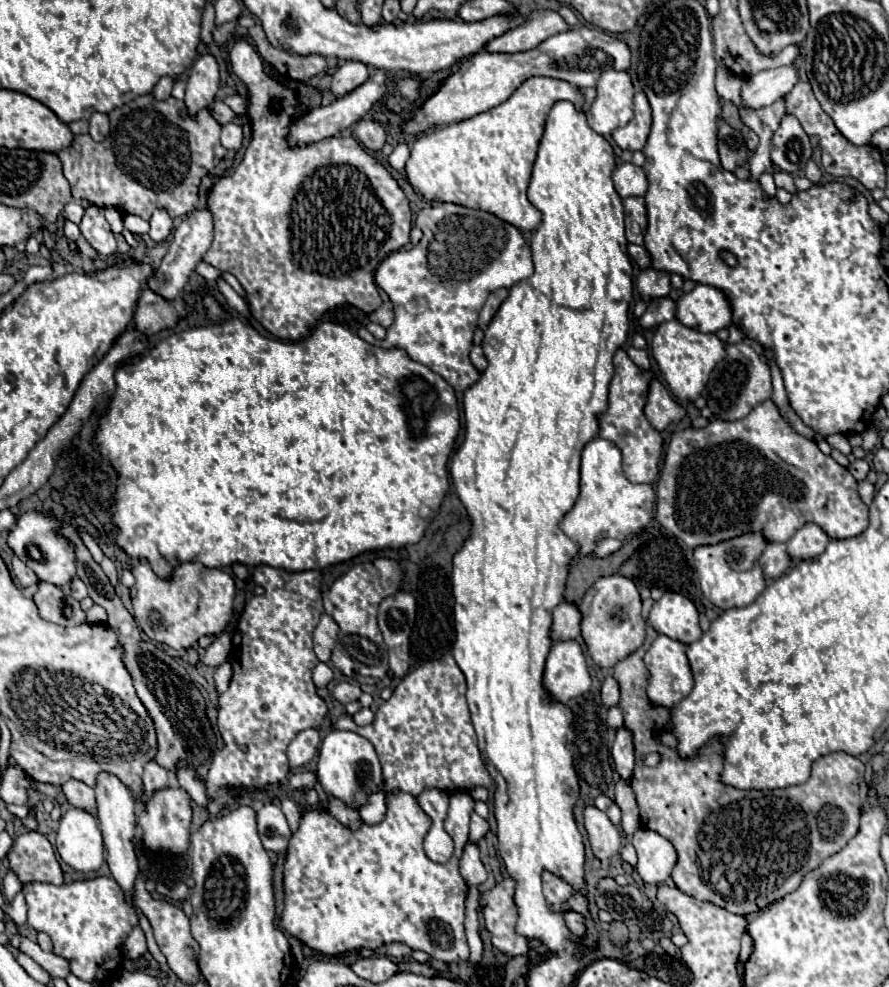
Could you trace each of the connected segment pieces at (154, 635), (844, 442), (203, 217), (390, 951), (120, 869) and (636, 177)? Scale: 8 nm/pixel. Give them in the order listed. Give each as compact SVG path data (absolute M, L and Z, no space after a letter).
M147 559L133 565L135 585L131 589L131 603L137 625L151 641L169 645L171 649L193 647L201 635L219 633L233 615L235 583L229 573L209 569L199 563L179 563L173 569L173 579L161 579L153 573Z
M839 433L833 435L825 435L825 440L830 444L832 448L839 450L844 455L848 456L852 452L852 448L849 444L846 435Z
M199 209L199 211L193 211L189 213L183 223L175 229L173 233L173 241L169 245L169 251L167 255L163 257L159 269L153 273L153 277L147 281L149 289L155 291L157 295L161 295L163 299L167 301L173 301L181 295L183 287L187 285L189 281L189 275L191 271L195 269L195 265L201 261L201 257L205 255L205 251L209 249L213 241L213 219L211 219L211 213L207 209Z
M385 943L385 945L375 949L375 955L389 955L389 957L401 959L401 957L411 955L411 949L407 945L403 945L403 943Z
M99 773L97 783L95 783L95 795L97 795L97 817L99 817L99 829L103 833L105 849L107 849L107 863L111 869L111 875L119 883L119 887L125 891L125 897L133 901L133 881L137 879L139 873L139 859L137 851L133 845L133 835L135 835L135 799L129 793L129 789L109 773Z
M623 163L613 171L613 183L615 191L621 195L621 199L627 199L631 195L643 197L647 191L647 177L641 167L633 163Z

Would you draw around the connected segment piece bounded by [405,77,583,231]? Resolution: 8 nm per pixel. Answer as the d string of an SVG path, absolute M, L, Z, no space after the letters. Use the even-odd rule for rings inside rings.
M531 77L499 107L419 137L405 167L411 187L427 201L445 201L487 211L515 225L519 231L535 231L541 223L541 213L529 203L527 185L547 113L561 99L583 107L583 95L571 83Z

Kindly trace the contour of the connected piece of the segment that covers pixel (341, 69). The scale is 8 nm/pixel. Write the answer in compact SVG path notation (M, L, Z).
M345 61L337 67L337 71L333 73L333 83L331 83L331 93L341 99L345 97L349 91L357 89L361 83L365 83L365 79L369 79L369 67L357 61Z

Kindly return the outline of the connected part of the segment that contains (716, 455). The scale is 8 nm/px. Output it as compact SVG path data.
M765 401L765 403L757 405L745 419L739 419L739 421L733 421L733 423L713 421L705 429L685 429L685 431L675 433L671 437L669 447L667 447L663 471L661 471L661 477L659 477L659 483L657 483L657 507L655 507L657 521L691 549L701 547L701 545L723 543L725 539L735 539L737 535L747 535L747 533L761 533L769 543L785 543L793 537L793 531L799 531L805 523L817 523L831 539L851 539L851 537L857 537L861 531L865 531L865 527L869 525L867 513L869 513L869 507L861 501L861 497L857 493L855 477L845 467L841 467L837 461L833 461L831 455L821 453L815 441L809 441L809 439L797 435L791 429L791 425L781 417L781 413L773 405L773 401Z

